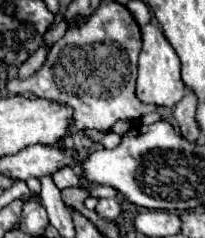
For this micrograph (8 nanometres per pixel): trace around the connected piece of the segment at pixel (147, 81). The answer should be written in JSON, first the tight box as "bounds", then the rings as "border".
{"bounds":[136,24,186,108],"border":[[[146,24],[142,28],[142,50],[138,58],[138,82],[136,82],[138,100],[144,104],[174,108],[184,94],[186,94],[186,88],[184,88],[184,82],[180,80],[180,58],[164,38],[162,30],[154,24]]]}

